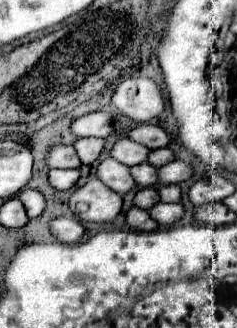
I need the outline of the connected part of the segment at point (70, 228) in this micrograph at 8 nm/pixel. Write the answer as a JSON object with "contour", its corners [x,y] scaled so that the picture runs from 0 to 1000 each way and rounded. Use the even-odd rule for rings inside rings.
{"contour":[[[278,662],[219,668],[211,704],[219,704],[219,716],[228,716],[253,741],[321,741],[321,735],[338,735],[338,723],[354,716],[346,680],[321,674],[321,668],[278,668]]]}

